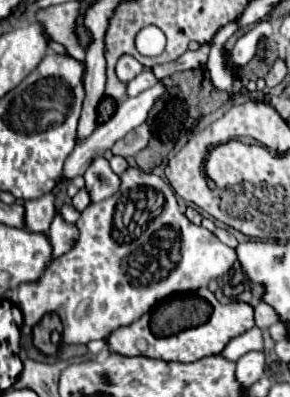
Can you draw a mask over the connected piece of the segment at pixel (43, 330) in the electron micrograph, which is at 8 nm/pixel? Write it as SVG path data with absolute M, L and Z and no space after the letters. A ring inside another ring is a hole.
M47 315L43 317L35 327L33 327L33 345L45 353L45 355L55 355L57 353L57 345L49 343L49 333L51 333L51 323L53 323L53 317Z

